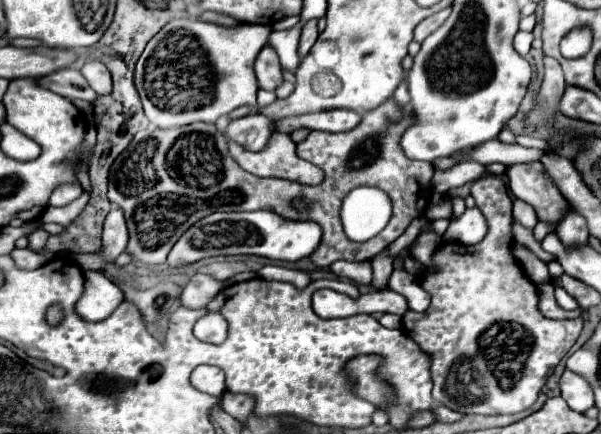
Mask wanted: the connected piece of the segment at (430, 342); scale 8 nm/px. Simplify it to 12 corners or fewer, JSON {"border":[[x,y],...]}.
{"border":[[498,176],[470,186],[480,244],[442,244],[426,312],[434,404],[516,414],[584,320],[538,312]]}

